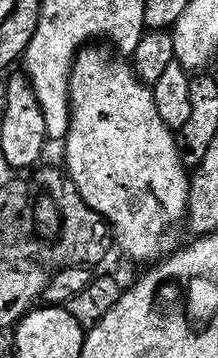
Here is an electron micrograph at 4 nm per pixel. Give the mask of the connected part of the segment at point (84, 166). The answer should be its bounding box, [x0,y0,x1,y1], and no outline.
[65,45,191,265]

